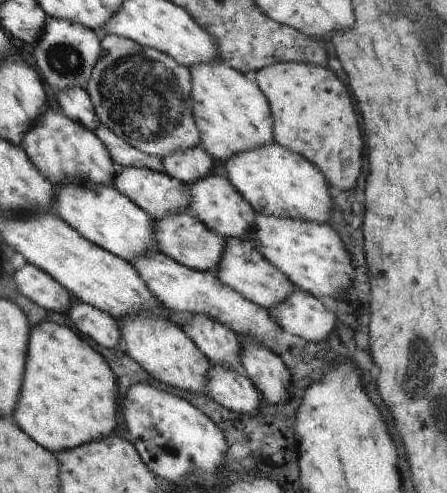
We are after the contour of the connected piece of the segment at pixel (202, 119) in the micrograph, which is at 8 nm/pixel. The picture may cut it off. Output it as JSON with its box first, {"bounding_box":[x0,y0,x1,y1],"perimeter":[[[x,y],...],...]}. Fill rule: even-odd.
{"bounding_box":[189,58,275,162],"perimeter":[[[219,58],[211,63],[191,65],[189,71],[199,146],[209,156],[225,162],[237,153],[275,142],[270,106],[257,83],[249,81],[245,74],[228,67]]]}

